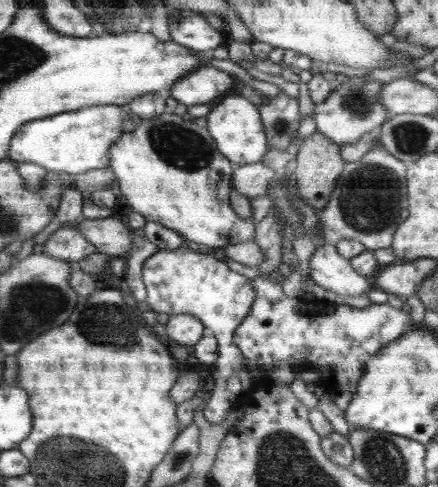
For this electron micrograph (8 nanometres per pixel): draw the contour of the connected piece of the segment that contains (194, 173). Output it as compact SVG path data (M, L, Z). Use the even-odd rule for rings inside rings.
M166 110L151 119L141 118L133 131L119 135L116 144L110 146L108 156L108 167L115 173L120 195L146 221L173 229L181 233L184 240L205 244L211 250L239 241L255 240L255 222L252 218L241 219L230 206L232 163L217 151L208 128L198 126L193 118L167 113Z

